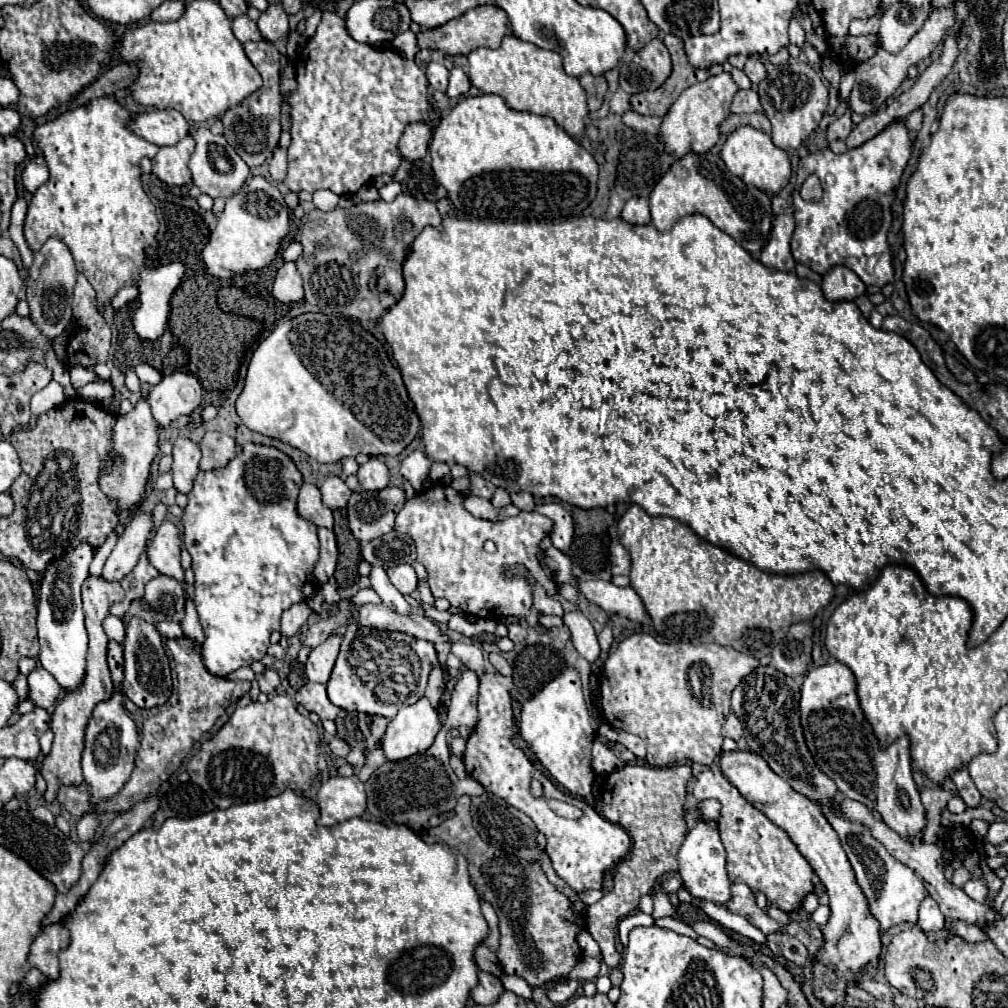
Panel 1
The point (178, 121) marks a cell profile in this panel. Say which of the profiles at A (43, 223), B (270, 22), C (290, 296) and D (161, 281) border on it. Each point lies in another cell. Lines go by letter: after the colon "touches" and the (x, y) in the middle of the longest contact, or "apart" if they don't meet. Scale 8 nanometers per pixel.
A: touches (139, 135)
B: apart
C: apart
D: apart

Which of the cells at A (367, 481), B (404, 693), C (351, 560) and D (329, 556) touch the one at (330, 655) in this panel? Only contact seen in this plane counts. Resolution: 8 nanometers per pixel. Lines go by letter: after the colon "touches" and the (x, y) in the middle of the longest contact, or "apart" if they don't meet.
A: apart
B: touches (336, 658)
C: apart
D: apart

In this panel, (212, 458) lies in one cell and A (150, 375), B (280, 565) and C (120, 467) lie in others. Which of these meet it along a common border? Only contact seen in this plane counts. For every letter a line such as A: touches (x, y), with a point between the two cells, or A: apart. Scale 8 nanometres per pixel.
A: apart
B: touches (221, 466)
C: apart

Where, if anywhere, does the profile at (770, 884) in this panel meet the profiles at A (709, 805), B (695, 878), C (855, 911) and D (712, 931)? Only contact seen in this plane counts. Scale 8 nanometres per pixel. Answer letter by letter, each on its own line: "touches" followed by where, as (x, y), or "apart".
A: touches (719, 802)
B: touches (725, 852)
C: touches (769, 820)
D: apart

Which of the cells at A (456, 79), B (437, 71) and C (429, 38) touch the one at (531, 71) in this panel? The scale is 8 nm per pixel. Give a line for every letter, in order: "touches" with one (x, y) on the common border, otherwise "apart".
A: touches (467, 76)
B: apart
C: touches (488, 46)

